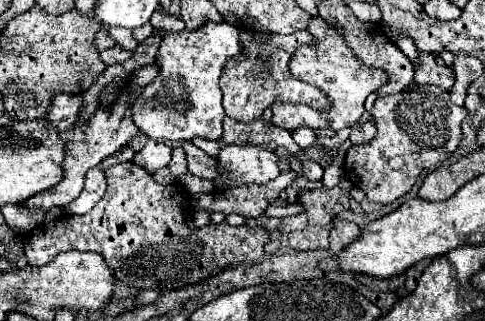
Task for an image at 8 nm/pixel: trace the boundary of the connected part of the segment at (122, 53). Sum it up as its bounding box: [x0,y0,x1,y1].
[99,44,133,66]

